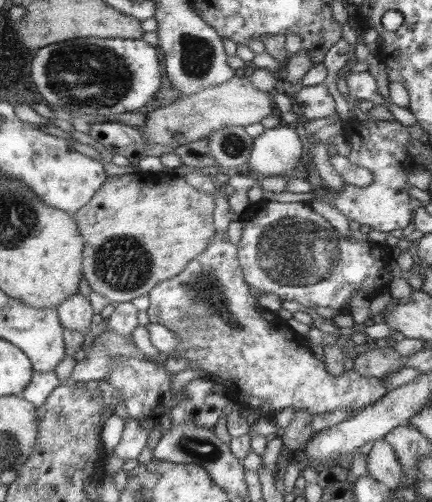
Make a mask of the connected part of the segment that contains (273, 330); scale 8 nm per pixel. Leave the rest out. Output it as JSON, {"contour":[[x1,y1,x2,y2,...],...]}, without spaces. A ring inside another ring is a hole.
{"contour":[[228,232,223,234,216,233,213,241,209,243,208,247,202,251,201,254,197,255,196,259,194,259,190,265,188,265,186,271,182,271,182,275,176,275,176,277,170,279,170,281,159,283,149,291,148,296,150,306,147,310,147,314,150,322,165,325,168,330,174,332,176,336,180,337,180,345,176,347,174,353,169,355,170,357,184,358,188,360,190,370,201,371,204,374,202,375,204,380,212,381,213,383,222,386,222,388,226,388,227,394,231,395,231,398,236,404,242,406,242,408,260,410,260,412,262,412,262,418,269,421,272,421,275,414,279,411,288,409,288,407,291,407,294,411,308,411,308,413,312,414,314,417,324,413,331,413,336,410,352,409,354,410,354,413,356,413,358,410,374,405,374,403,378,402,378,400,384,398,384,396,388,394,386,387,380,383,380,378,364,377,360,375,360,373,357,373,354,368,350,369,348,373,344,373,338,377,330,375,326,370,325,364,322,363,322,361,318,361,312,351,307,347,304,336,298,336,292,328,288,326,287,315,283,313,274,313,260,306,257,299,254,298,254,292,255,291,244,279,243,267,241,266,237,256,237,246,230,242],[185,313,191,313,191,317,193,318,188,318,183,321,181,317,183,317]]}

